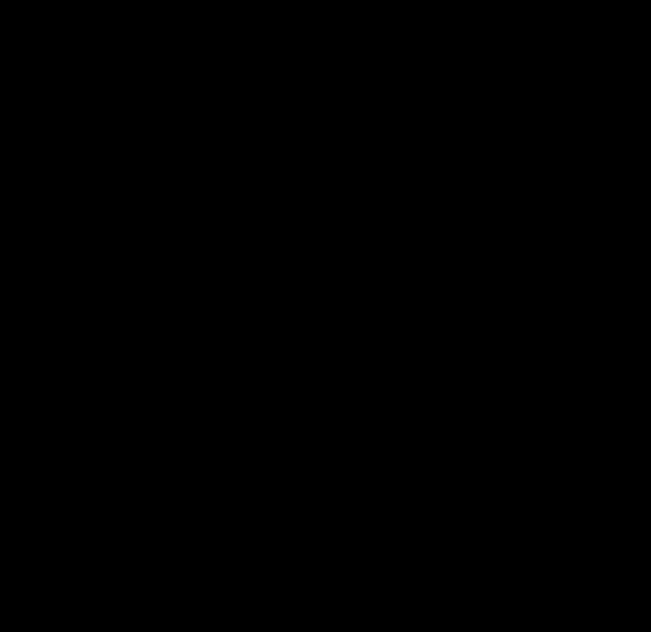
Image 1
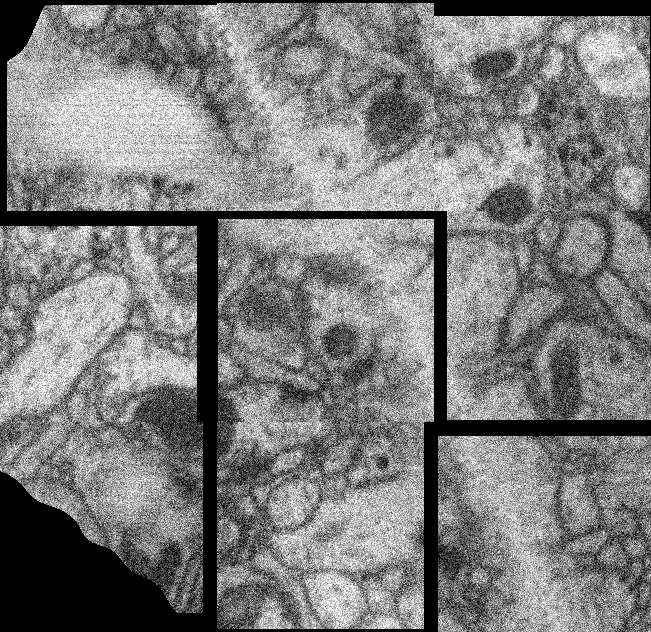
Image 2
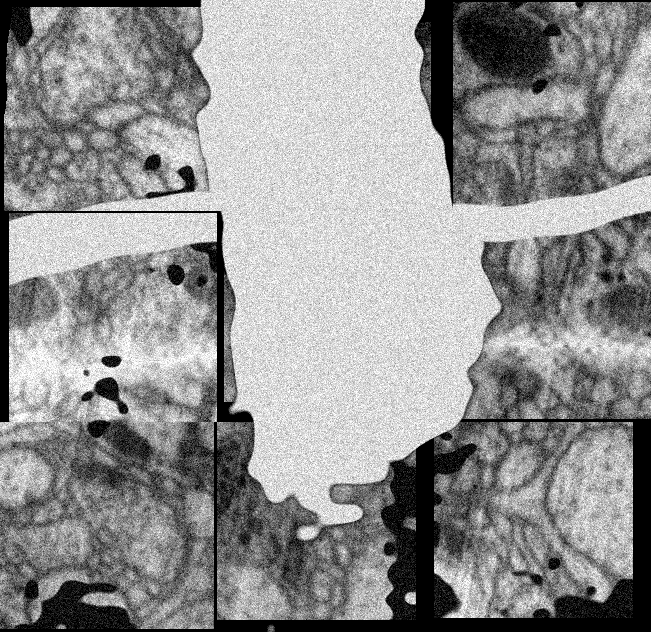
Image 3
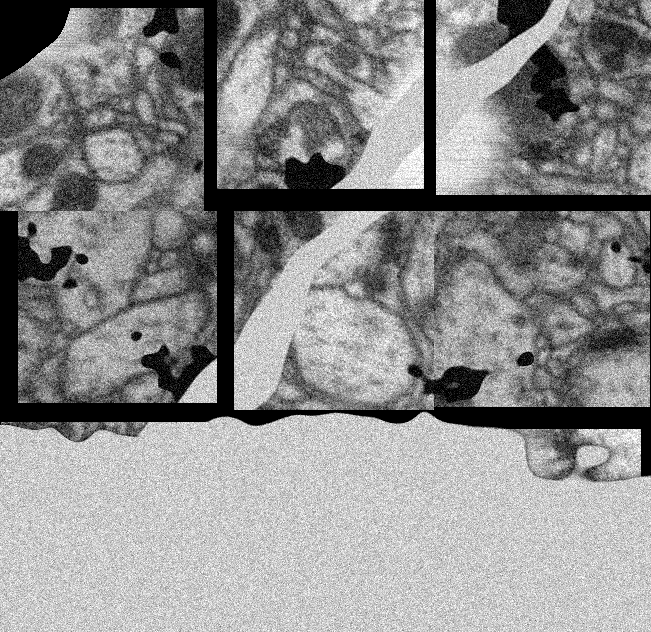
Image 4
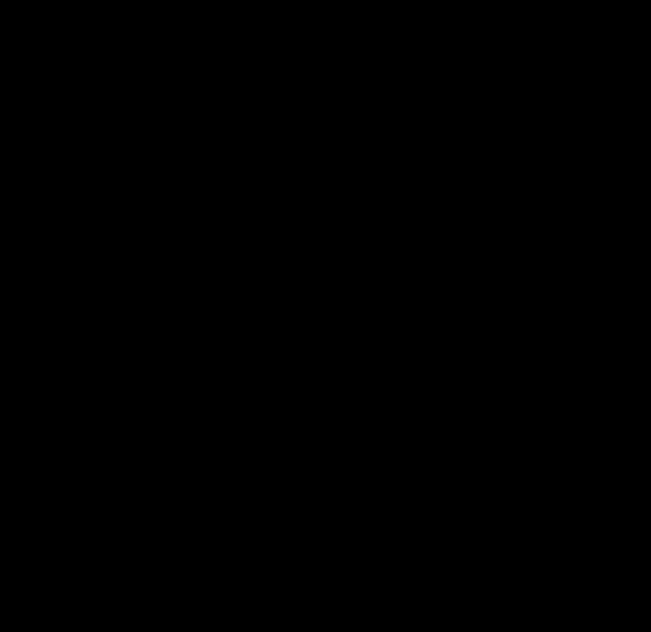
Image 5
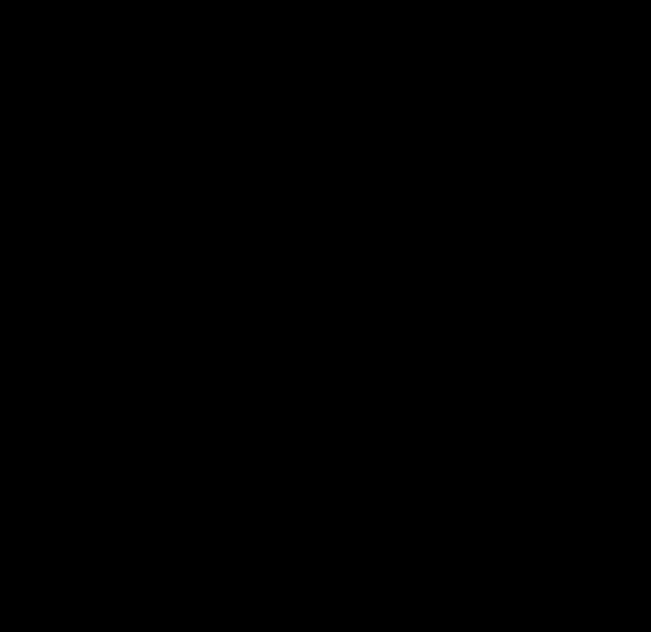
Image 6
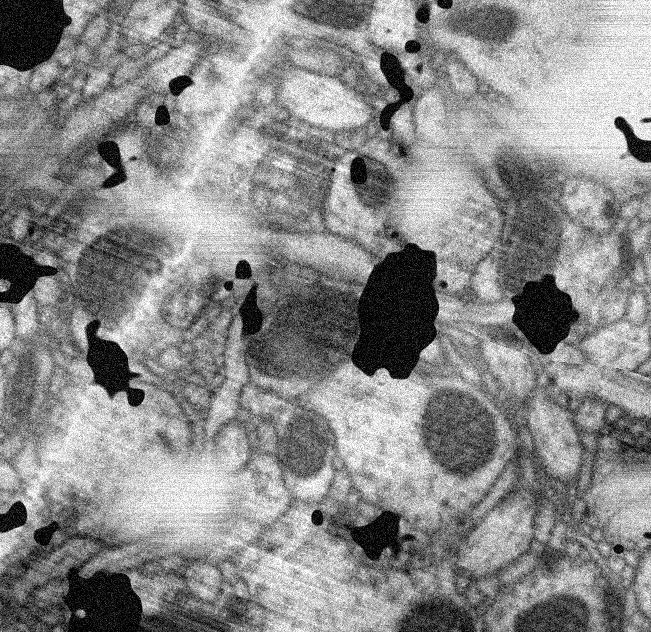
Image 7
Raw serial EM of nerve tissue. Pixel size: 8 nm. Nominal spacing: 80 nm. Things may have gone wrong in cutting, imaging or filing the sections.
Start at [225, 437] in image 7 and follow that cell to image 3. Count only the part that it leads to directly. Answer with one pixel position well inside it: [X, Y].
[521, 463]

